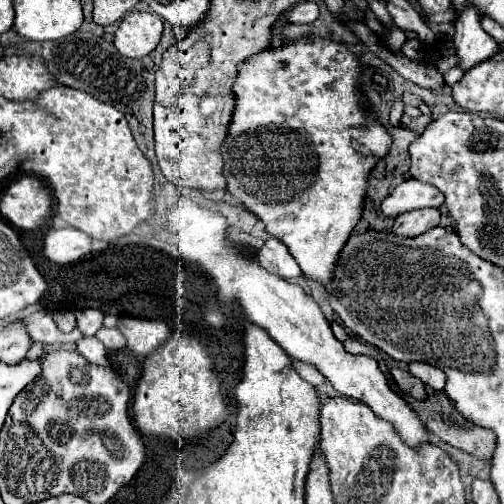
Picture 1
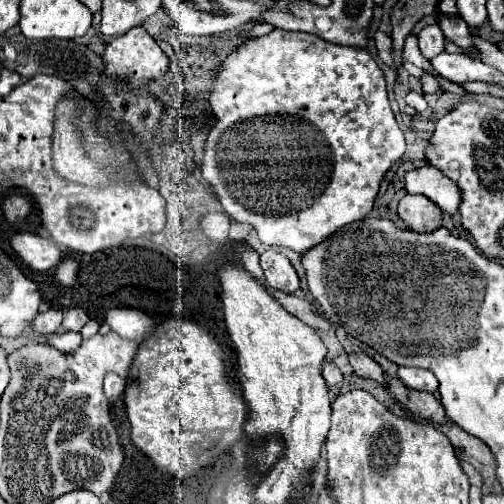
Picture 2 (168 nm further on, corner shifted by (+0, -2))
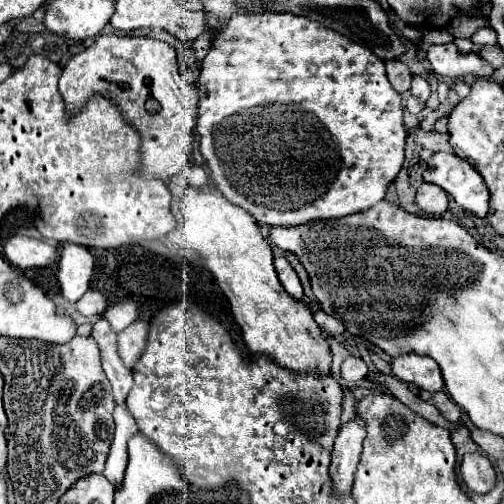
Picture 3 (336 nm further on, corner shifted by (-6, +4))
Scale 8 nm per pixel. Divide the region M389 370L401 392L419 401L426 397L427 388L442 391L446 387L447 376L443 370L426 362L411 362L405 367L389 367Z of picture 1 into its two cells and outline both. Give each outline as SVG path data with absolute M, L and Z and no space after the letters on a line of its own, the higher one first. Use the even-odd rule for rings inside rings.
M421 361L411 362L405 367L415 378L419 378L428 389L442 391L446 387L447 376L438 367Z
M389 367L389 372L396 382L398 388L404 394L409 395L416 400L422 401L426 397L427 388L419 378L415 378L406 367Z

